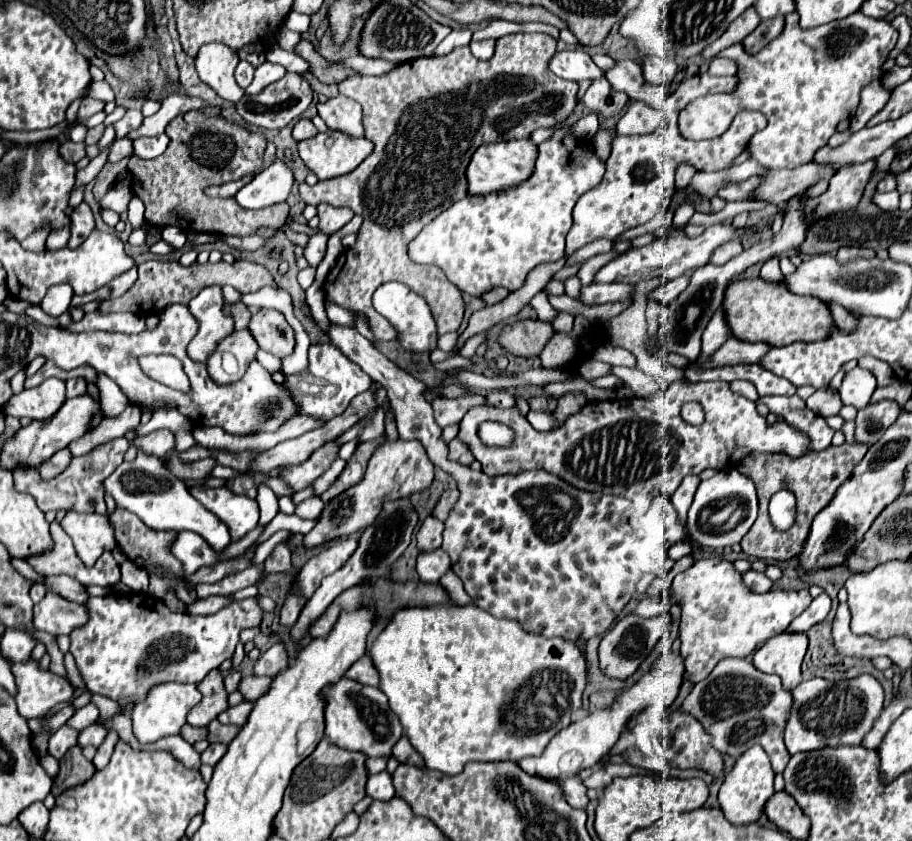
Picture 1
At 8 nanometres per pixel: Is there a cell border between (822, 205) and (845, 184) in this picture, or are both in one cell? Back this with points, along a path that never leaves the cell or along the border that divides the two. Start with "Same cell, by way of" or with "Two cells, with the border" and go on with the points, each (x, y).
Same cell, by way of (832, 193)

